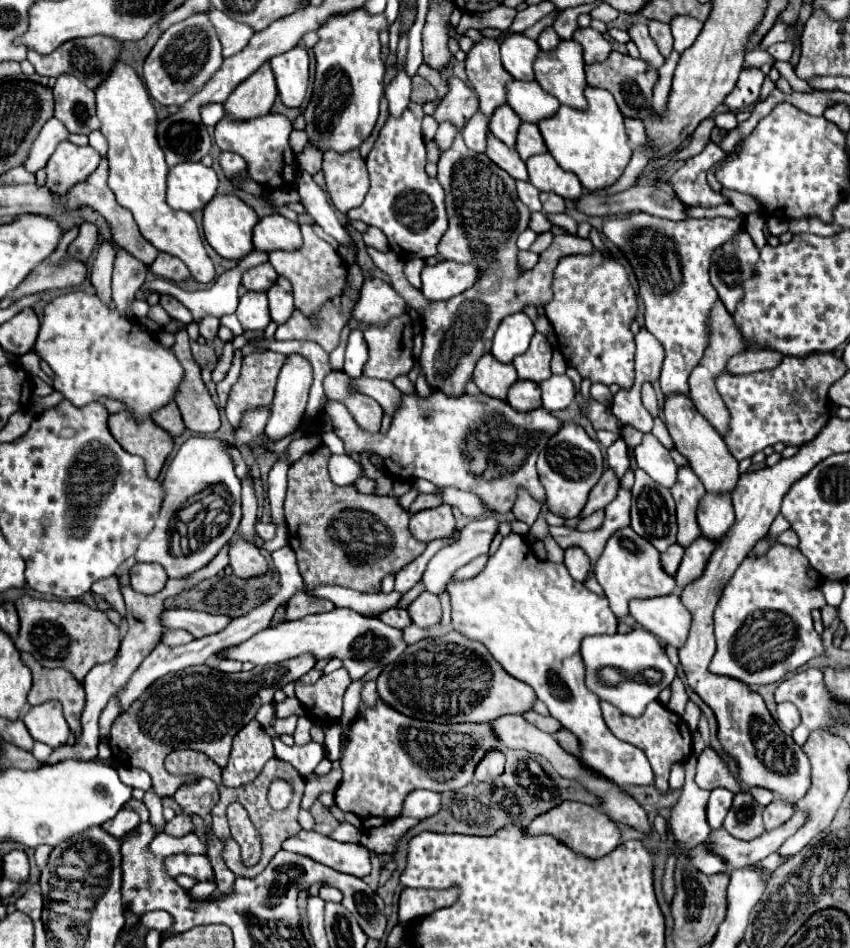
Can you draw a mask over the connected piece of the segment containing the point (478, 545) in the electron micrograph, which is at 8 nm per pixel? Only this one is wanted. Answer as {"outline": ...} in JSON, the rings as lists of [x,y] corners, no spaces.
{"outline":[[[493,516],[471,520],[451,544],[441,548],[429,560],[419,580],[425,586],[425,590],[433,594],[441,594],[457,568],[465,566],[469,560],[473,560],[479,554],[487,554],[489,544],[497,532],[497,524],[499,522]]]}

